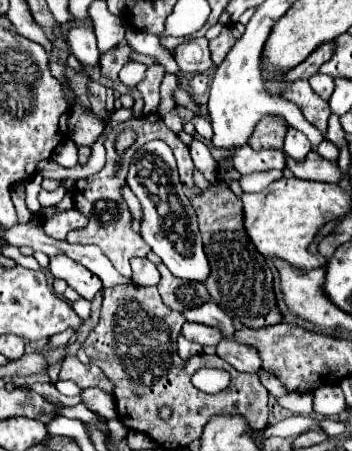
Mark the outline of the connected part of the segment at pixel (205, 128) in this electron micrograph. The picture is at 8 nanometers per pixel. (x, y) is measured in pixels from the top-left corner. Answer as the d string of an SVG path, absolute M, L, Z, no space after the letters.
M196 116L194 120L196 132L205 139L211 139L213 137L213 129L211 123L208 120L202 120L201 117Z

